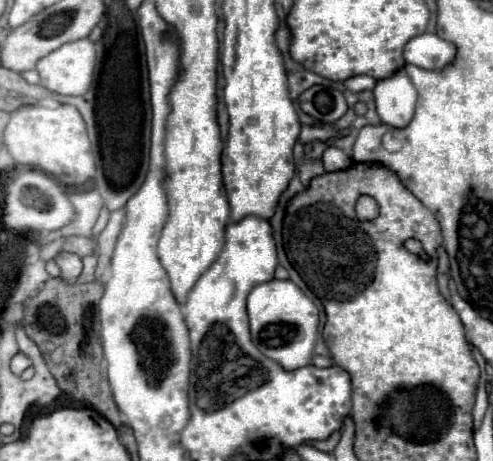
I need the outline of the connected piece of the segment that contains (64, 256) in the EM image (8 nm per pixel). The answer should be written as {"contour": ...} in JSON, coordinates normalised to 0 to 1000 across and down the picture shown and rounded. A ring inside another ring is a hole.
{"contour":[[[126,547],[118,560],[110,560],[114,573],[122,577],[126,586],[126,607],[134,612],[154,612],[158,607],[158,594],[166,586],[166,564],[154,555],[154,551],[138,551],[138,547]]]}

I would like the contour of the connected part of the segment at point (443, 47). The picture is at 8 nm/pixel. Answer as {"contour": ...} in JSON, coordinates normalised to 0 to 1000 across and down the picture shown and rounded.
{"contour":[[[852,74],[836,82],[819,100],[819,130],[824,139],[840,139],[848,148],[901,148],[921,130],[921,95],[897,87],[888,74]]]}

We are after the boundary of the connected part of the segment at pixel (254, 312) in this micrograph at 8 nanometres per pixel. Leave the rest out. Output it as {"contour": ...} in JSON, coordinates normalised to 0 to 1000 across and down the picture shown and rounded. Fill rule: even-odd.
{"contour":[[[548,607],[515,620],[499,651],[499,677],[511,742],[535,772],[584,807],[633,790],[645,725],[645,668],[596,612]]]}

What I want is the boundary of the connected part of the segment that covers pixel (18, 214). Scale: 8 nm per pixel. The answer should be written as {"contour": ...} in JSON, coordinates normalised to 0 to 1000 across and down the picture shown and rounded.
{"contour":[[[69,369],[73,377],[49,382],[49,377],[32,377],[24,403],[16,399],[12,425],[8,425],[8,469],[4,482],[8,490],[24,495],[24,499],[69,499],[69,503],[105,503],[118,495],[130,495],[134,486],[142,486],[154,469],[150,447],[142,443],[134,416],[118,403],[118,395],[93,377],[85,377],[81,369]]]}

